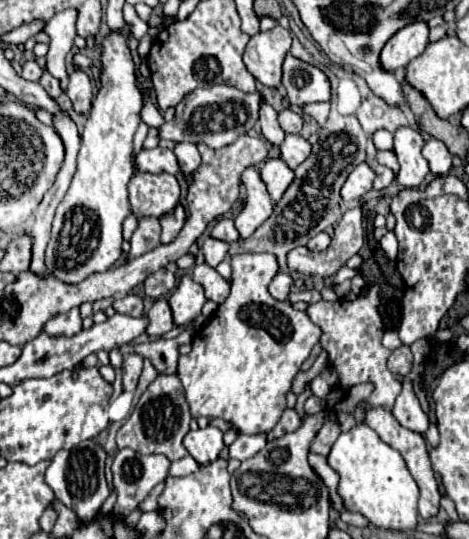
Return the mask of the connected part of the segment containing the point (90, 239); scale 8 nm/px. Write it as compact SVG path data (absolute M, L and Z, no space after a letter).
M111 33L103 43L101 61L105 67L101 89L93 99L93 109L85 123L77 171L65 199L57 205L45 259L51 277L65 283L79 283L91 273L107 271L121 259L121 223L131 213L127 183L133 177L133 135L141 121L143 103L135 87L135 65L127 37Z

